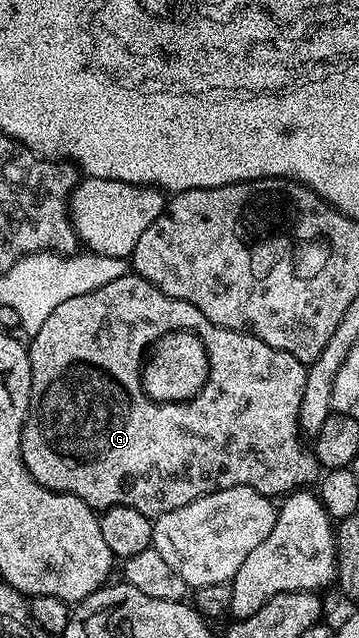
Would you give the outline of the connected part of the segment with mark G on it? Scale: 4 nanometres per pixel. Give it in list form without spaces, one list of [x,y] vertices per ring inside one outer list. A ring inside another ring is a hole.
[[[136,273],[124,275],[91,293],[83,293],[79,297],[71,297],[71,301],[63,301],[63,305],[55,305],[51,317],[43,321],[39,333],[35,333],[28,340],[27,350],[31,361],[31,389],[29,390],[29,414],[21,426],[21,460],[36,483],[49,491],[58,491],[61,495],[74,495],[94,509],[130,507],[139,509],[139,513],[144,515],[156,517],[163,513],[171,513],[171,509],[179,509],[199,497],[211,494],[212,491],[249,487],[273,499],[278,497],[277,495],[283,497],[306,488],[311,485],[309,483],[314,484],[320,476],[321,468],[319,469],[317,465],[316,457],[303,443],[304,438],[299,422],[299,405],[302,404],[308,371],[306,364],[289,353],[283,353],[259,341],[251,333],[229,331],[225,327],[209,323],[207,317],[203,317],[203,313],[195,309],[195,305],[167,297],[141,275]],[[182,329],[192,331],[205,340],[205,350],[209,352],[209,380],[198,395],[194,395],[186,402],[154,403],[141,388],[141,369],[147,355],[147,348],[169,331]]]

